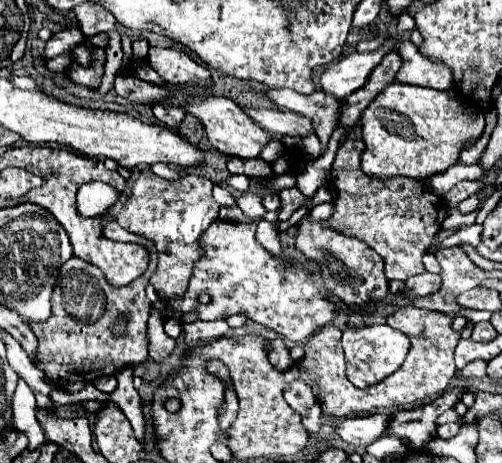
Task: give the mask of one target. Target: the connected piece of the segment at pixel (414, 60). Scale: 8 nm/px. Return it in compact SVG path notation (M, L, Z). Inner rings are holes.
M395 42L393 48L399 50L403 66L397 72L397 82L403 84L415 84L415 86L427 86L437 90L451 90L453 88L453 74L443 64L437 64L437 60L429 60L427 56L421 56L419 48L413 42Z

